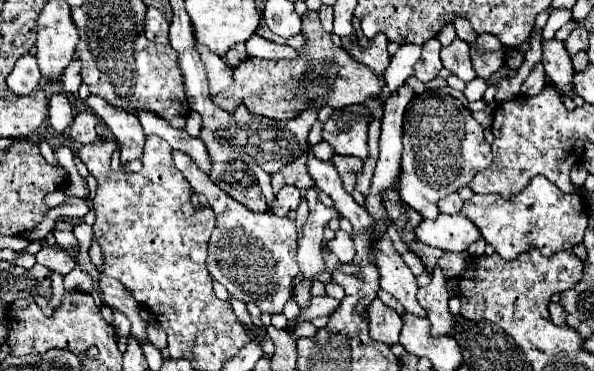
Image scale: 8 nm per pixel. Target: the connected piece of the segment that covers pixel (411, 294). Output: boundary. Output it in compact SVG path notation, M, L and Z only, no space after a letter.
M386 234L378 238L374 246L374 262L380 270L380 288L390 292L406 308L406 312L426 318L426 310L422 310L422 306L416 300L420 288L416 276L404 264L402 256L394 250L392 240Z

